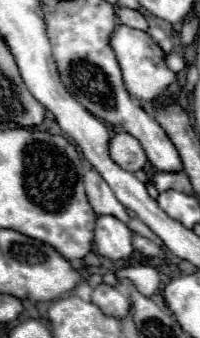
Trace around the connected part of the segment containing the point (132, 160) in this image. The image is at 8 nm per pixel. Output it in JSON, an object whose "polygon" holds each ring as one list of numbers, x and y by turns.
{"polygon":[[118,132,110,140,110,158,124,170,136,172,146,164,146,154,140,142,128,132]]}

